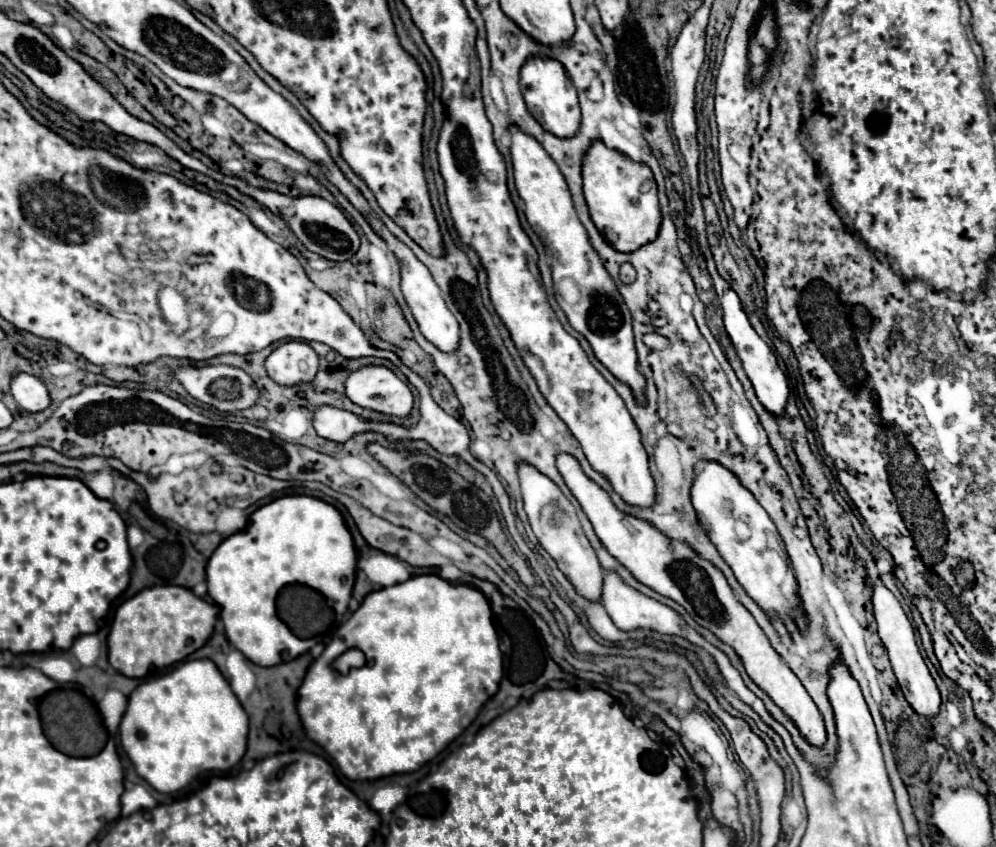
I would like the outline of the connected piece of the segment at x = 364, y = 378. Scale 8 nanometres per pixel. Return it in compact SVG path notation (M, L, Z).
M366 366L348 376L346 396L364 408L380 414L406 418L412 412L410 388L384 366Z

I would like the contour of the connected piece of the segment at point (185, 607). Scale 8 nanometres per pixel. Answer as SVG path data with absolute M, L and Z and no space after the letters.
M154 586L126 600L114 616L108 634L108 662L128 678L146 678L154 670L168 668L206 644L214 632L218 608L194 596L182 586Z

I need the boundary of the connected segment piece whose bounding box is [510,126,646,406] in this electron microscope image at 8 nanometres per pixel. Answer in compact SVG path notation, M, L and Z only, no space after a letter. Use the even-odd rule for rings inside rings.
M510 126L512 136L512 162L514 178L520 198L524 200L524 214L532 230L542 240L546 252L552 256L552 278L556 302L568 316L570 326L580 332L592 346L594 356L626 386L630 386L634 400L640 406L646 406L646 378L638 370L638 358L632 336L632 318L616 284L610 274L604 270L596 250L588 242L588 234L578 220L578 214L572 204L570 190L556 162L546 154L546 150L528 134Z

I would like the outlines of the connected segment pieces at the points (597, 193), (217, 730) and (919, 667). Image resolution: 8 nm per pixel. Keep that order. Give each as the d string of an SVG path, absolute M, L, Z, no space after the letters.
M594 142L584 158L582 176L592 222L608 244L612 244L618 252L630 254L658 238L662 212L658 204L656 180L648 166L640 166L616 150L606 148L602 142Z
M186 660L172 672L142 682L128 696L128 708L120 722L120 742L136 774L162 794L172 794L190 786L202 772L226 772L234 768L246 752L246 736L248 716L212 660Z
M876 584L872 604L874 604L874 616L876 616L876 622L878 622L880 640L886 648L888 656L890 656L890 662L892 662L894 674L898 678L900 690L904 692L904 698L908 700L908 704L914 708L916 714L922 714L930 720L936 718L936 714L940 710L940 692L938 692L938 686L936 686L932 674L928 672L928 666L926 666L924 658L920 656L920 650L916 646L916 640L914 640L912 624L908 622L900 602L896 600L896 596L886 586Z

